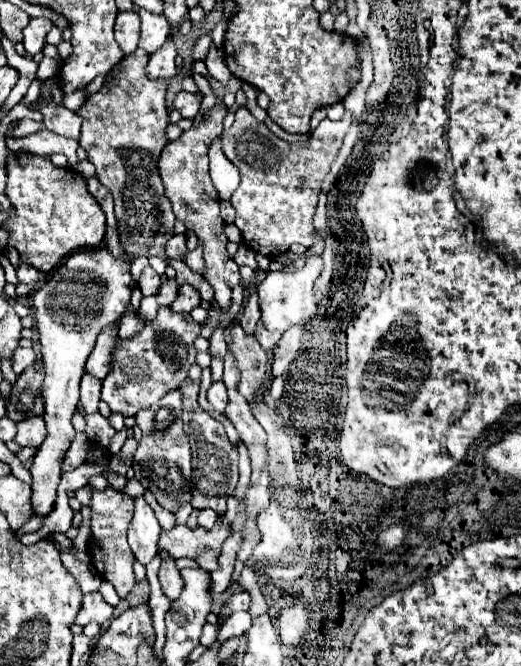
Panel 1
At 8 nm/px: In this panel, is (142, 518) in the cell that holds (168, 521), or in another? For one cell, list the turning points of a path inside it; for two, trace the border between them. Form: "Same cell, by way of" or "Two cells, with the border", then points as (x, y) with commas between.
Two cells, with the border (143, 495), (145, 501), (147, 501), (147, 503), (153, 508), (153, 511), (155, 512), (157, 519), (159, 520), (162, 530)

